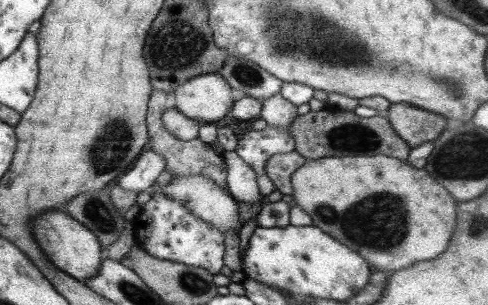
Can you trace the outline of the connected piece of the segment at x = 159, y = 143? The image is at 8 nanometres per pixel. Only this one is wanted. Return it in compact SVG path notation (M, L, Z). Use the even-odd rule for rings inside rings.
M152 89L151 95L148 98L146 106L148 144L146 145L146 149L152 150L162 158L165 172L170 172L172 177L179 178L180 176L195 176L198 174L212 180L219 188L227 192L227 169L222 155L215 153L210 145L201 142L198 138L182 141L175 138L175 136L163 128L161 117L165 110L165 98L167 98L167 94L155 89Z

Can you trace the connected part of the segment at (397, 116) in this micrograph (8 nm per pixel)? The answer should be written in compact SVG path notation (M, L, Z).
M404 103L390 105L385 117L395 134L411 149L436 139L450 122L443 116Z

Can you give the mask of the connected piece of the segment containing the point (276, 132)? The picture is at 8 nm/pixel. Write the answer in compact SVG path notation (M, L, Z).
M266 126L261 131L246 131L237 141L234 151L254 173L259 194L265 198L274 191L274 184L264 171L266 160L274 154L285 154L293 150L294 140L289 131Z

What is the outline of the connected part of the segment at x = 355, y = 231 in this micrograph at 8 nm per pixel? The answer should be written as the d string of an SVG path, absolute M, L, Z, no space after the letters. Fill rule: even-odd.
M344 154L340 157L317 157L306 159L290 176L295 204L309 215L311 225L325 230L331 238L337 238L343 246L357 250L357 254L371 269L401 270L411 266L413 262L423 262L439 256L451 238L455 228L455 204L457 201L431 176L424 168L413 168L409 163L385 155L356 155ZM369 250L409 250L405 254L369 254Z

